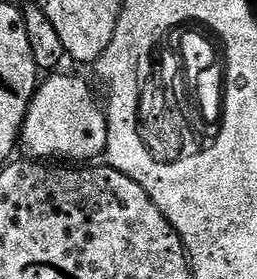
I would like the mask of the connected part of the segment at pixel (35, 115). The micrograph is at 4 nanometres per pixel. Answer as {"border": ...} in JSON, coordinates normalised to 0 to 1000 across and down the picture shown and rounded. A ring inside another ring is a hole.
{"border":[[[210,258],[195,280],[160,297],[132,355],[117,362],[109,416],[86,448],[82,534],[105,538],[113,563],[132,573],[241,573],[261,566],[272,588],[350,588],[393,570],[412,545],[420,516],[420,444],[412,441],[412,398],[401,369],[381,369],[366,323],[319,280],[288,265],[241,265]]]}

